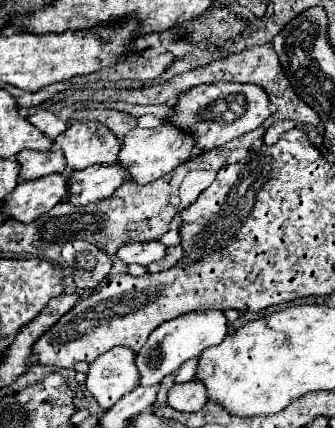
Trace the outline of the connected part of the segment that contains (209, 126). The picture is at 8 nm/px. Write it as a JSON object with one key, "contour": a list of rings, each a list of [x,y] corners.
{"contour":[[[214,82],[208,86],[196,86],[192,90],[180,92],[176,104],[170,108],[170,116],[164,124],[170,124],[188,136],[194,138],[198,150],[208,152],[226,142],[256,130],[270,116],[270,98],[256,84],[232,84],[232,82]]]}

